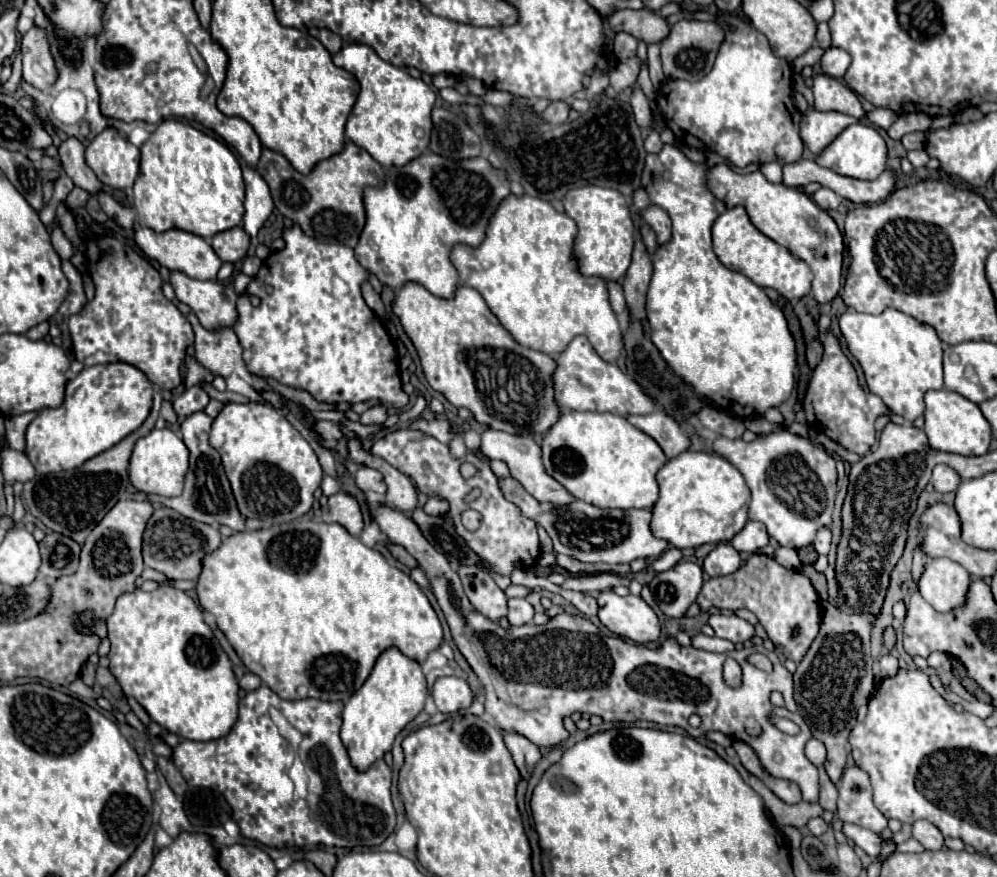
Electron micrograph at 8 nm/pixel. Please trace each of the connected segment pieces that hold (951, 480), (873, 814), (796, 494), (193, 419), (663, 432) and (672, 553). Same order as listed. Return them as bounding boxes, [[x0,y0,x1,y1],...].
[[931,465,961,493],[837,767,887,833],[713,431,837,549],[147,411,243,531],[627,409,689,459],[647,547,683,573]]

